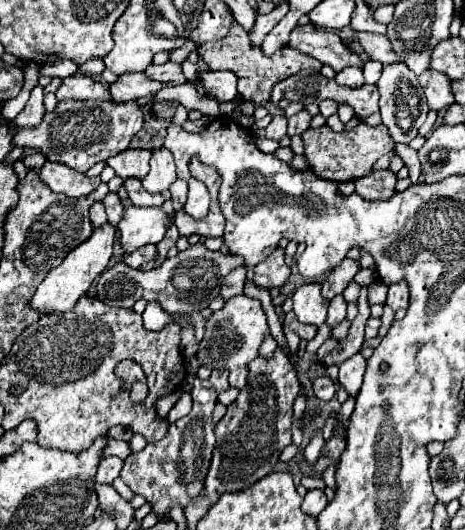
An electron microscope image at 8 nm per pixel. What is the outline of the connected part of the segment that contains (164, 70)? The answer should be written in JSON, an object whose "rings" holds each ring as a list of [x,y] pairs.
{"rings":[[[168,61],[164,65],[150,65],[144,73],[148,77],[160,81],[160,83],[176,83],[176,85],[180,85],[180,83],[186,81],[184,75],[182,75],[182,67],[172,63],[172,61]]]}

